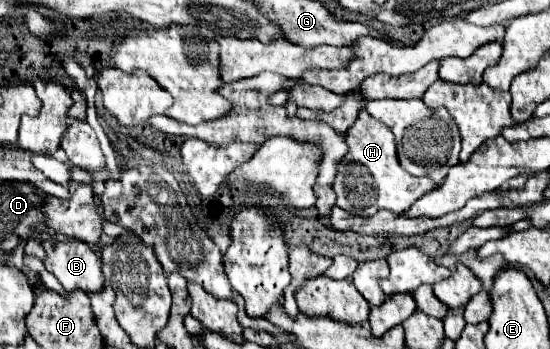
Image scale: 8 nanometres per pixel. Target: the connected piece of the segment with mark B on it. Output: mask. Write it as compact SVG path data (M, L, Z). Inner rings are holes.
M57 238L43 240L47 252L45 268L63 284L67 292L83 290L87 294L97 294L105 286L101 272L101 258L83 244L81 240L59 242Z

